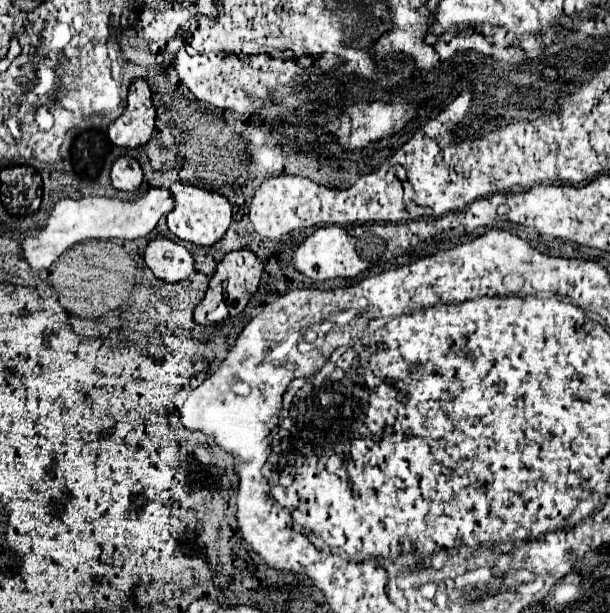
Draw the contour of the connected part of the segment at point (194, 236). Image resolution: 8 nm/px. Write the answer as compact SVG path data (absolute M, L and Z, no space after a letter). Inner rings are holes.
M172 183L170 191L174 195L176 205L168 215L168 227L178 239L210 247L224 237L232 221L232 207L224 195L218 195L214 191L206 191L200 187L192 187L192 185L182 185L182 183Z

